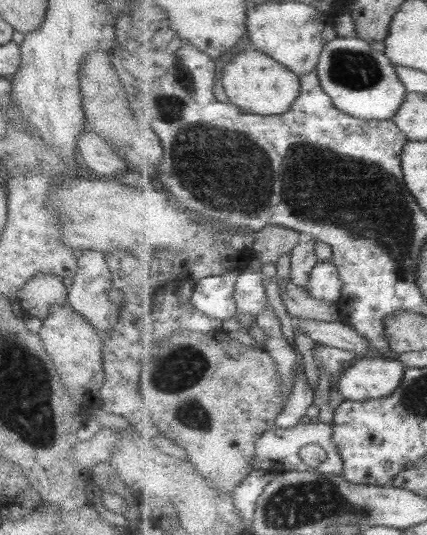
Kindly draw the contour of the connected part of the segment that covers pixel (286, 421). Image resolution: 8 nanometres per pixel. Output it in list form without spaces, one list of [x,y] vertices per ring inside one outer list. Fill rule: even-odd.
[[[302,366],[299,369],[299,373],[297,373],[297,379],[295,379],[295,385],[293,385],[293,389],[289,393],[286,406],[279,414],[279,417],[277,417],[275,426],[281,427],[281,429],[291,429],[303,423],[301,419],[305,417],[307,409],[315,403],[313,397],[315,397],[315,390],[309,387]]]

